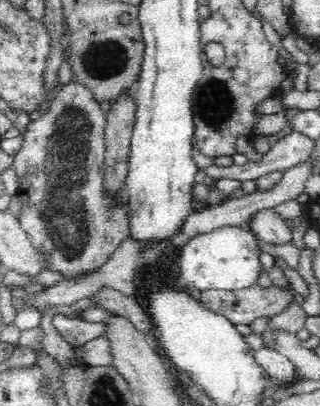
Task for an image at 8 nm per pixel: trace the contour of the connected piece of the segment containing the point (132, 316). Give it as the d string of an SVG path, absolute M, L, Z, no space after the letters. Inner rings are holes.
M103 288L92 299L97 303L97 307L102 307L112 315L127 318L143 335L153 334L153 323L149 319L149 314L145 313L137 300L111 288Z

